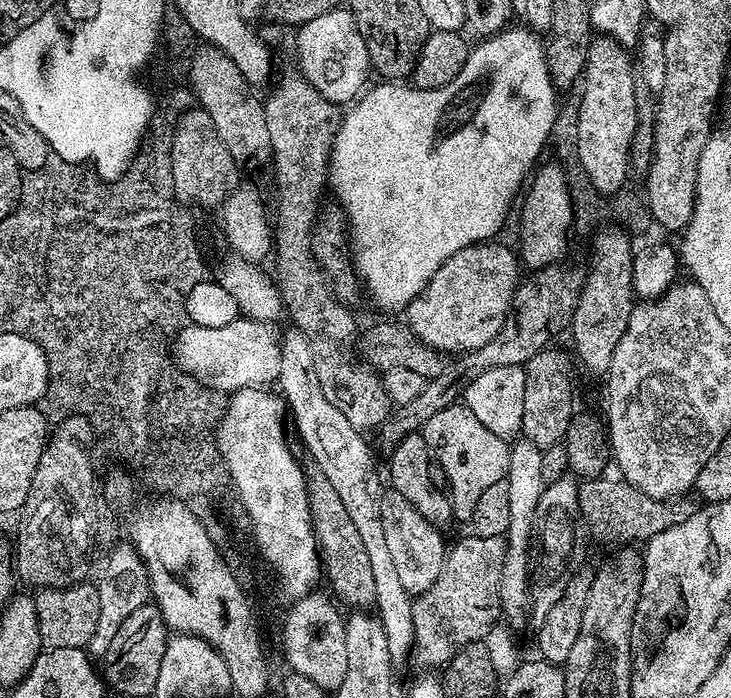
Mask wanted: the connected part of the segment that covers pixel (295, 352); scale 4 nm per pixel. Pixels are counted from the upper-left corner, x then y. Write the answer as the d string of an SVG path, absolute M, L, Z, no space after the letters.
M297 330L293 331L292 334L293 336L285 337L285 343L280 347L279 378L277 380L278 388L281 388L279 388L279 391L286 401L291 423L292 420L296 423L296 432L300 435L305 450L312 455L313 462L320 467L317 468L319 475L324 476L326 482L330 482L330 486L334 486L334 490L338 490L338 498L342 498L342 506L346 506L346 514L350 514L350 518L354 518L354 527L358 529L358 534L366 545L366 554L370 554L370 570L374 573L374 588L376 590L374 608L386 630L386 642L390 646L390 654L393 661L407 661L413 651L413 640L415 638L414 618L412 617L413 597L406 590L406 586L402 586L390 550L386 547L386 534L382 531L382 510L380 509L382 499L380 476L376 473L376 462L372 458L372 448L364 441L365 433L350 425L349 419L322 394L322 386L316 373L314 358L306 339Z

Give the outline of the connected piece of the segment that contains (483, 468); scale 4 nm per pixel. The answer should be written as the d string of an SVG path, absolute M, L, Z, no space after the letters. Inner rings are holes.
M460 402L438 410L438 414L434 414L434 418L424 424L422 435L439 471L441 468L448 479L446 495L452 502L453 517L457 521L471 521L479 496L489 486L494 486L494 482L505 479L508 475L509 441L498 438L498 434L488 430L478 418L474 418L472 411Z

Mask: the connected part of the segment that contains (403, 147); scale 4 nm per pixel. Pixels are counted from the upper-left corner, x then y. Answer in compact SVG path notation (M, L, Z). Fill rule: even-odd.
M509 26L494 36L481 39L479 43L477 48L475 45L469 51L466 62L462 66L462 70L458 70L458 78L454 78L454 82L446 82L446 86L437 88L418 88L404 82L380 82L377 88L369 87L343 113L344 121L332 146L328 178L331 191L336 191L335 199L344 207L347 216L350 253L355 263L356 274L362 281L363 291L367 295L369 292L373 302L380 308L407 309L408 303L428 285L430 278L434 278L438 266L442 266L442 262L446 262L446 258L458 254L458 250L462 250L466 246L488 242L495 237L492 235L507 222L508 211L511 210L512 203L514 203L514 208L530 173L537 167L538 161L541 159L541 157L539 158L540 151L543 150L544 143L547 142L548 135L551 134L552 127L556 124L558 89L550 78L545 41L531 28Z

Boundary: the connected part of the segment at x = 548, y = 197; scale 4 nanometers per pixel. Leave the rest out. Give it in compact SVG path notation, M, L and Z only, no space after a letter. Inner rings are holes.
M541 163L535 169L534 175L523 193L522 203L519 205L521 208L518 256L523 267L530 268L528 270L559 265L565 259L563 256L564 251L568 248L568 231L572 228L572 220L574 221L574 205L572 192L568 189L567 171L563 167L560 169L559 163L556 163L557 165L543 164Z

